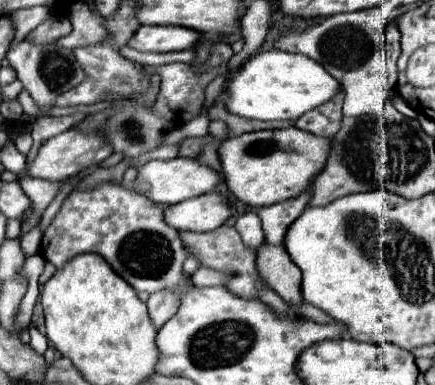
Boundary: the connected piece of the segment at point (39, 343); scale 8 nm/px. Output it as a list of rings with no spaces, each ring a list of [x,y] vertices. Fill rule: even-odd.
[[[30,328],[30,336],[32,336],[30,346],[34,348],[34,352],[44,354],[44,352],[46,352],[46,348],[48,348],[48,340],[46,340],[46,336],[44,336],[44,334],[40,334],[40,332],[38,332],[38,328]]]

